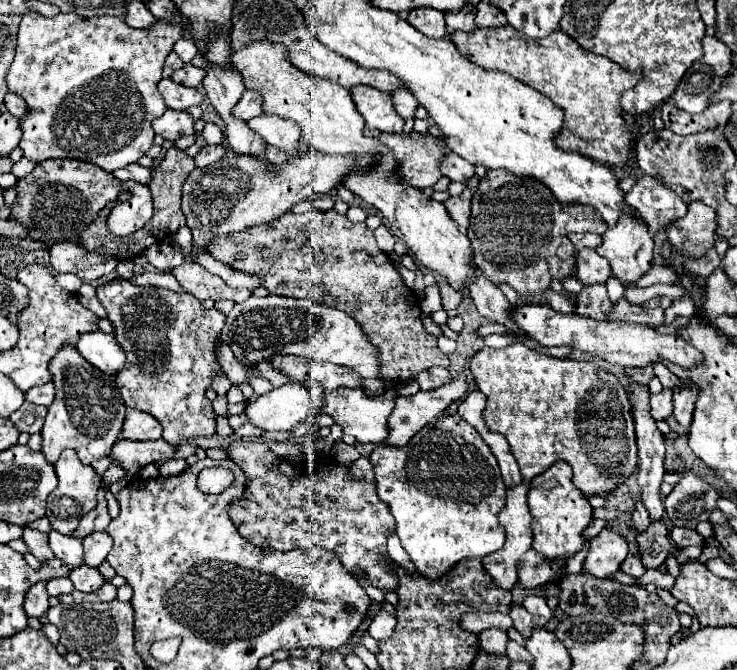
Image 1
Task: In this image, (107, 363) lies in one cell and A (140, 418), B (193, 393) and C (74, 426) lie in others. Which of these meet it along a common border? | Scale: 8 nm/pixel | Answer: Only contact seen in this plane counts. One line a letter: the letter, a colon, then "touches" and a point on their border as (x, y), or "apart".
A: apart
B: touches (122, 350)
C: touches (92, 363)

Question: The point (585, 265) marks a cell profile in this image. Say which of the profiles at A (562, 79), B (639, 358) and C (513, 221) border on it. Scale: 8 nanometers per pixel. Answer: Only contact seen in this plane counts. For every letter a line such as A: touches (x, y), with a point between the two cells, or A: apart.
A: apart
B: apart
C: touches (576, 263)

